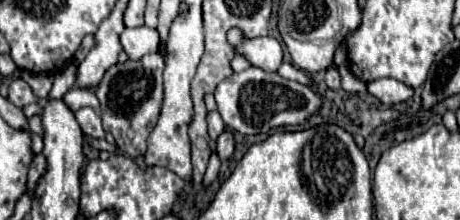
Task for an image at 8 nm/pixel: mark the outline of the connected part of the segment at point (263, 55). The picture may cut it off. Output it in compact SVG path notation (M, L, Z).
M233 27L227 33L227 41L233 47L233 51L241 57L245 57L251 65L263 69L263 71L277 71L283 61L283 51L277 39L265 35L249 39L241 33L241 29Z

